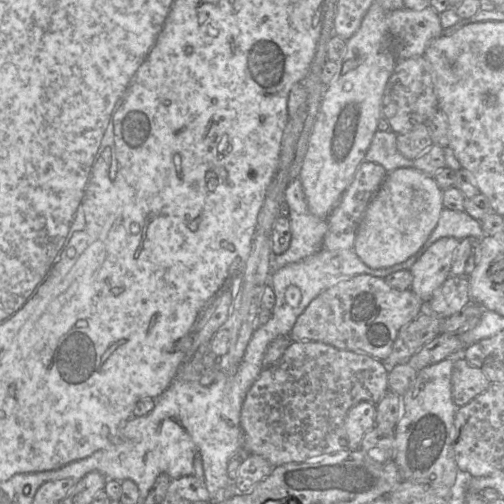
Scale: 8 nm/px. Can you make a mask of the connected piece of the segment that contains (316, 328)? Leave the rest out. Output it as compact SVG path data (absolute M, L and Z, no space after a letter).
M359 274L318 295L298 317L290 338L292 342L323 342L384 361L391 354L401 328L424 310L425 303L411 289L398 290L383 278Z

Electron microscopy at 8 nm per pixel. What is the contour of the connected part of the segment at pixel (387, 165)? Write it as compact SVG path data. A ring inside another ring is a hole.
M376 130L364 160L381 165L387 173L402 167L412 167L413 160L404 157L396 146L397 134L391 130Z

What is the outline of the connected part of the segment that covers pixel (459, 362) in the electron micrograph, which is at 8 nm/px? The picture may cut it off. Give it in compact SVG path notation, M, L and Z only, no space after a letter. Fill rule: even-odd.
M464 349L448 358L453 360L453 401L457 407L462 407L484 392L491 382L480 369L465 360Z

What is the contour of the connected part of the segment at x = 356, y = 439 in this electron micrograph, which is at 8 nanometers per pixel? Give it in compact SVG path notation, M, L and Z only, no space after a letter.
M362 401L353 406L345 418L345 431L347 434L347 448L357 450L365 434L376 425L377 405Z

